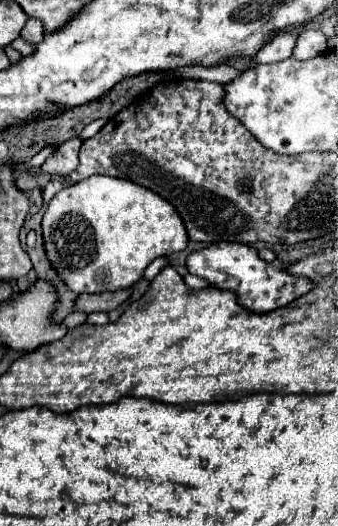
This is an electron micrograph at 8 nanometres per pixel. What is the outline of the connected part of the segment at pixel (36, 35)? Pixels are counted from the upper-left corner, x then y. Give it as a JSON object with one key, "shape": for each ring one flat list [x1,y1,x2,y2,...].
{"shape":[[27,19,21,35,23,35,23,39,25,39,27,43,31,43,31,45,35,47,35,45,39,45,39,43,43,41,45,31,43,31,43,25,41,25,37,19]]}

